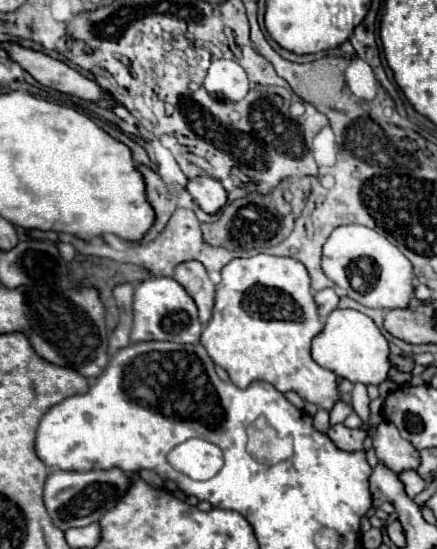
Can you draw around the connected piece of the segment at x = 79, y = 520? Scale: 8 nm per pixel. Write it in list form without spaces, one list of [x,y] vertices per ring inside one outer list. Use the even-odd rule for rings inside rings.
[[[121,468],[87,472],[55,470],[45,484],[45,508],[53,522],[63,530],[73,526],[89,526],[91,522],[97,522],[109,508],[113,508],[129,488],[131,478]]]

